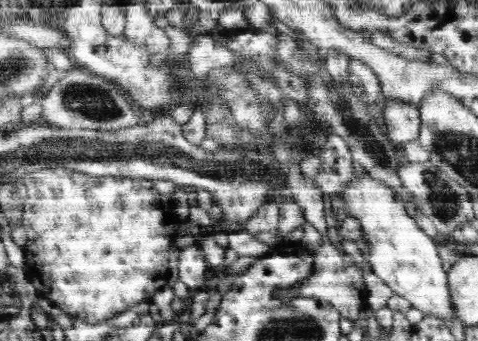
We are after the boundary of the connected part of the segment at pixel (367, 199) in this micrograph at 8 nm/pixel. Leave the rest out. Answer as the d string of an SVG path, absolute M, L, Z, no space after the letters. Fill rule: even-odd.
M368 173L362 177L356 175L341 192L341 199L347 216L360 221L362 237L368 243L367 250L362 250L365 270L382 279L395 294L408 299L424 314L434 314L440 319L458 318L451 302L447 273L442 268L439 245L408 215L392 188Z

